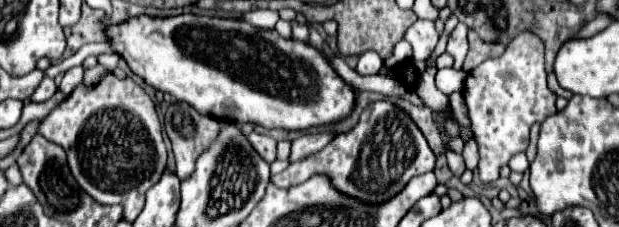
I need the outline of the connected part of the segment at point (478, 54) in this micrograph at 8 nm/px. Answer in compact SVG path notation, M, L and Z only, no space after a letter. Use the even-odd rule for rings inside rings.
M468 30L468 42L470 42L470 50L468 50L463 65L465 72L472 72L472 68L476 68L480 62L484 62L488 58L502 56L506 50L502 44L488 44L488 42L480 40L480 36L472 30Z

